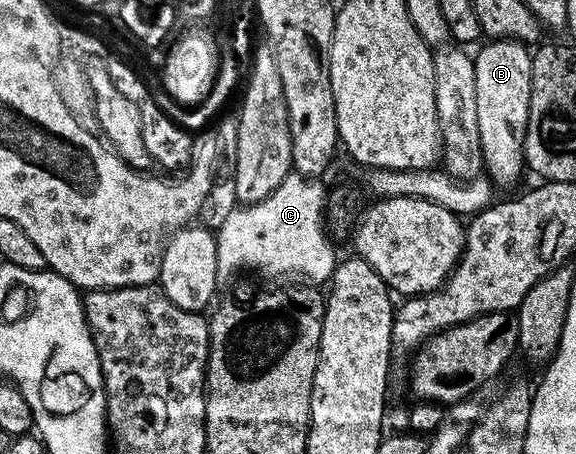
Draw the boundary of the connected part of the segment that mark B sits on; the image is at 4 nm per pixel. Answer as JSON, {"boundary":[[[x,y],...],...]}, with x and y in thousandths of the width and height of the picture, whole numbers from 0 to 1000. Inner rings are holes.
{"boundary":[[[884,84],[833,99],[823,121],[828,159],[828,273],[835,291],[839,363],[847,385],[873,401],[894,401],[911,383],[908,319],[918,264],[924,112]],[[839,101],[839,104],[837,104]],[[861,383],[861,385],[859,385]]]}

